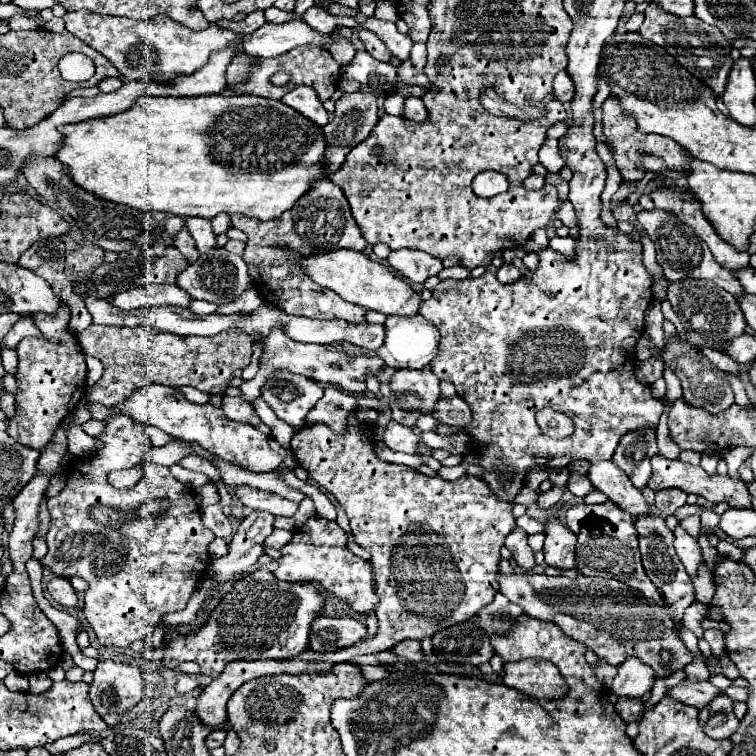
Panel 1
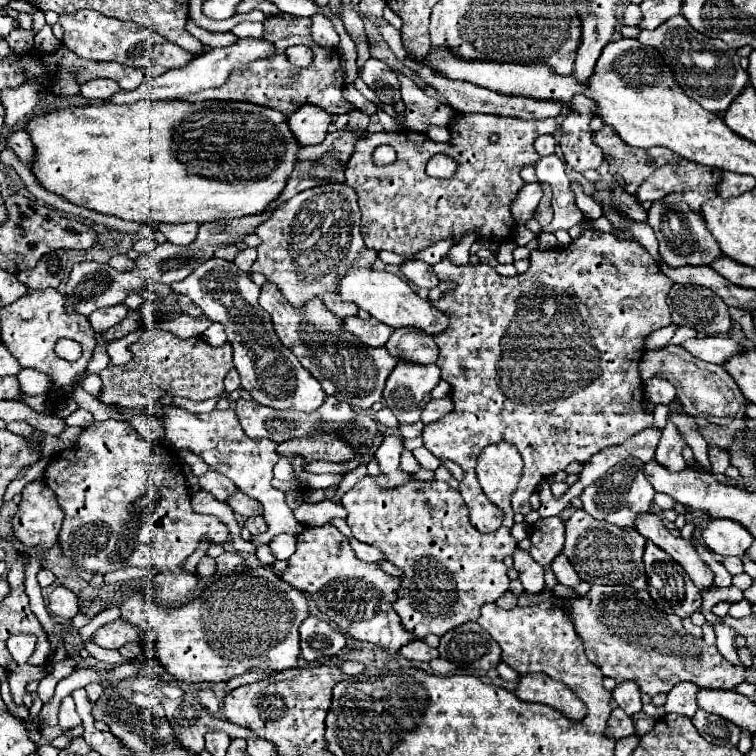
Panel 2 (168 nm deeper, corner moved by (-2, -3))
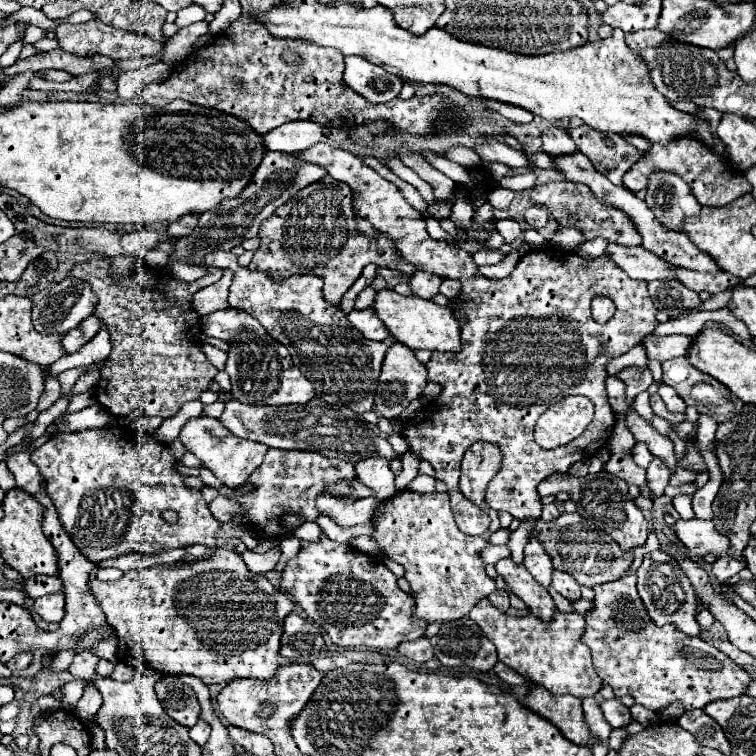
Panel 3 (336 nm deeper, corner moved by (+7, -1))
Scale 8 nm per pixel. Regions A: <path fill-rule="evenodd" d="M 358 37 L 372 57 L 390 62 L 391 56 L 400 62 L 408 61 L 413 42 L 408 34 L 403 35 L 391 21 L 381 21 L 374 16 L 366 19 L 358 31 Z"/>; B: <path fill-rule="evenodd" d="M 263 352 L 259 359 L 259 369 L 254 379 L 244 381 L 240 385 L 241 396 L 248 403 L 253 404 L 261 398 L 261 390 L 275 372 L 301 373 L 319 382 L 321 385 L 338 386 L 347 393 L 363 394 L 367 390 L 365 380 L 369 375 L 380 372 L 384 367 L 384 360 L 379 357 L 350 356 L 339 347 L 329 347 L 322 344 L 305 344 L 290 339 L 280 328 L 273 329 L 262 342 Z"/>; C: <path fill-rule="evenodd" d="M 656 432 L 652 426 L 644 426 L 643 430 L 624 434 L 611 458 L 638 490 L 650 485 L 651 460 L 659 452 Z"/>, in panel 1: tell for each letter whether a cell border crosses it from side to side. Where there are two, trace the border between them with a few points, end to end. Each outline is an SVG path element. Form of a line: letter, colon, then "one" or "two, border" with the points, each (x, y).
A: two, border (363, 26), (371, 30), (383, 42), (391, 55)
B: one
C: one

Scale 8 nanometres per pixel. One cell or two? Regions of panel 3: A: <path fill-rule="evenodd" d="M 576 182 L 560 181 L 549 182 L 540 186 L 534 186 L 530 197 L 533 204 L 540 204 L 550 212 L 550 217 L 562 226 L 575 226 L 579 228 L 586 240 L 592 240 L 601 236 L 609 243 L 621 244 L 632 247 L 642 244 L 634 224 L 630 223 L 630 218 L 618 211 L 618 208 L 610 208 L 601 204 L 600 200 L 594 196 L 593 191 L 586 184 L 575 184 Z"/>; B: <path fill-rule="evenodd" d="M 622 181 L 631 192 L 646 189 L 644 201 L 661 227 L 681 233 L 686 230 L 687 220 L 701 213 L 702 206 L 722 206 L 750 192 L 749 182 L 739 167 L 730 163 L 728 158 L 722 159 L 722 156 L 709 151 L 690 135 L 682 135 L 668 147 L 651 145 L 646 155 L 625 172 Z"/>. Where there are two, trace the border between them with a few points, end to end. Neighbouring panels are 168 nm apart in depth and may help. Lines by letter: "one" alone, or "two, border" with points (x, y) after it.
A: one
B: two, border (646, 188), (656, 171), (669, 171), (687, 184), (702, 205)

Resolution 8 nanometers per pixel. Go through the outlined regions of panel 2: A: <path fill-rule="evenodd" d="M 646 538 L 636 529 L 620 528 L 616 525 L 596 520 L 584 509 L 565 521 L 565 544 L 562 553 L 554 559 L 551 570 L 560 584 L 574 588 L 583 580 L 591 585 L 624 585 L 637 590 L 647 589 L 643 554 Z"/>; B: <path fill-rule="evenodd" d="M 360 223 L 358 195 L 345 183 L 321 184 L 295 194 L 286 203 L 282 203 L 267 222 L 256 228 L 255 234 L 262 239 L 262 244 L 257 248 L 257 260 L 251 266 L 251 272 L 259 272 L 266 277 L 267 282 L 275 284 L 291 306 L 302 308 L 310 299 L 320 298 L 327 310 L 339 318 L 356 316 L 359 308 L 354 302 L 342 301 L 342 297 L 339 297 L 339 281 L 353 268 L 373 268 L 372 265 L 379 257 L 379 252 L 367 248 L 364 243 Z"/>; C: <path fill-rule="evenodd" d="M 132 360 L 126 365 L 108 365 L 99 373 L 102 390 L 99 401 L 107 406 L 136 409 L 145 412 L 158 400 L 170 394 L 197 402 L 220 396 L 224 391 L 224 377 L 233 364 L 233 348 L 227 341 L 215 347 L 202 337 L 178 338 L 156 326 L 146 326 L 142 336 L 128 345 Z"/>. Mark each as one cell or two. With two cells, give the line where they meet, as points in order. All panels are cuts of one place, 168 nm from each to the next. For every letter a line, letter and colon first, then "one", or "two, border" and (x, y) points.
A: two, border (562, 553), (571, 566), (581, 579)
B: one
C: one

